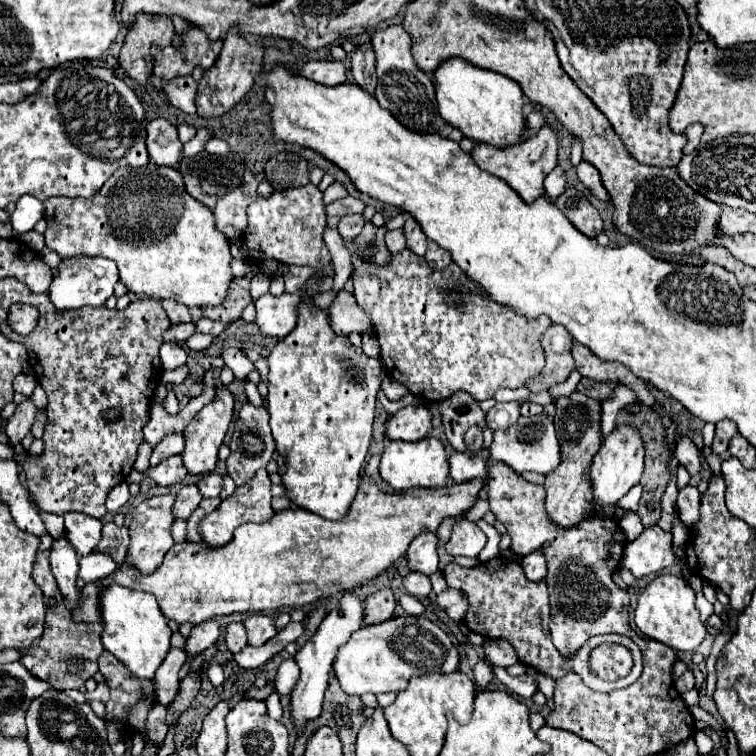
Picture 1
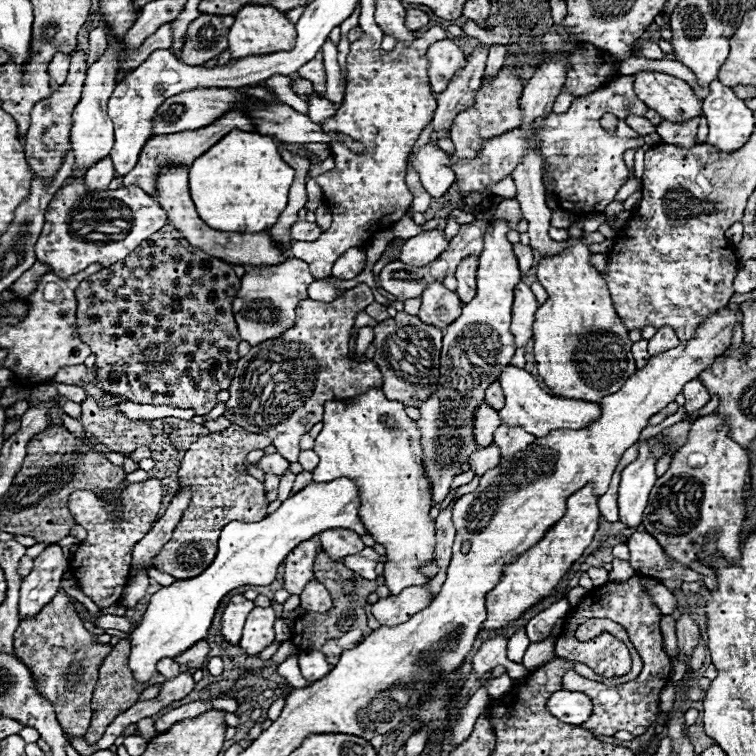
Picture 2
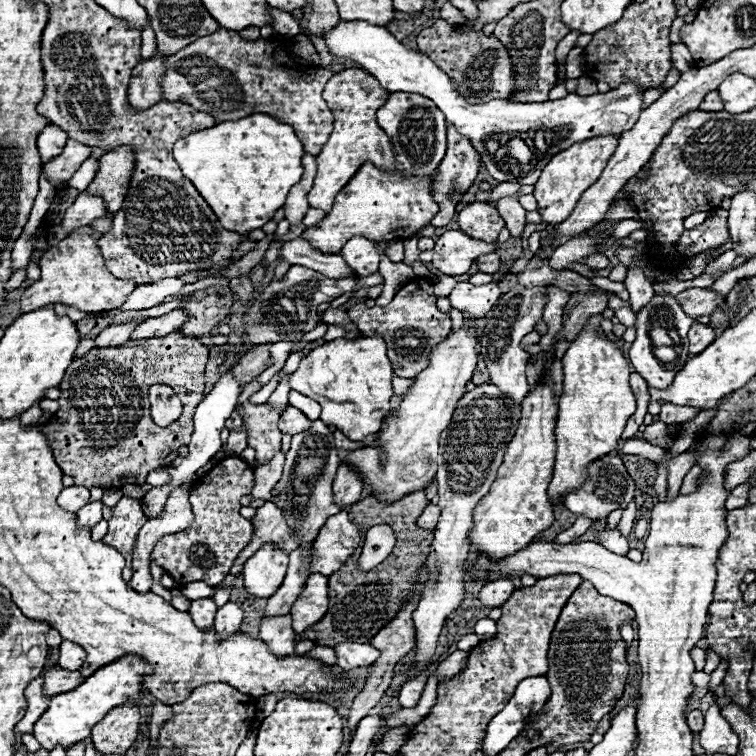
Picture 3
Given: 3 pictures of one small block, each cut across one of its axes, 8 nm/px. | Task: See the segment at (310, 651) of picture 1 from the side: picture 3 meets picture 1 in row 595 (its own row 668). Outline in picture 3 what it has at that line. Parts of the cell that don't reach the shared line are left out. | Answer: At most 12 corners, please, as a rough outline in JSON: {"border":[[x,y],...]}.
{"border":[[372,644],[334,646],[344,670],[370,666],[380,656]]}

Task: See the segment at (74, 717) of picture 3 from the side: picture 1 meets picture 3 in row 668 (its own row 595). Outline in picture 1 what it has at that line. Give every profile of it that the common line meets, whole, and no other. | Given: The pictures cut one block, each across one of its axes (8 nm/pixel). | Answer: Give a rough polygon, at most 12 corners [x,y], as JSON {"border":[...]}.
{"border":[[118,584],[98,598],[102,644],[154,678],[172,630],[152,594]]}

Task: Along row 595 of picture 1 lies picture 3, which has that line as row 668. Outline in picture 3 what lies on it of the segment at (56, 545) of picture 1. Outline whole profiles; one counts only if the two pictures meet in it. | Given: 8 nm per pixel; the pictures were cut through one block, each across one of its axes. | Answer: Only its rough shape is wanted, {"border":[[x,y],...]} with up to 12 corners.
{"border":[[62,640],[58,666],[74,672],[84,662],[84,648]]}

